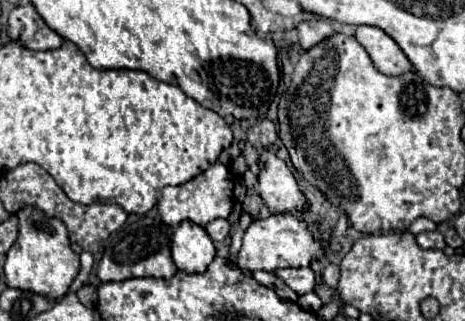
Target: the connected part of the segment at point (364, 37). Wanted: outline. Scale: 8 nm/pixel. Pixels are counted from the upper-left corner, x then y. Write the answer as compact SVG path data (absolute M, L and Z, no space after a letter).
M360 25L360 27L356 27L354 37L368 51L370 59L374 61L374 65L380 73L398 77L398 75L412 71L412 63L408 61L404 51L382 29L372 27L372 25Z

